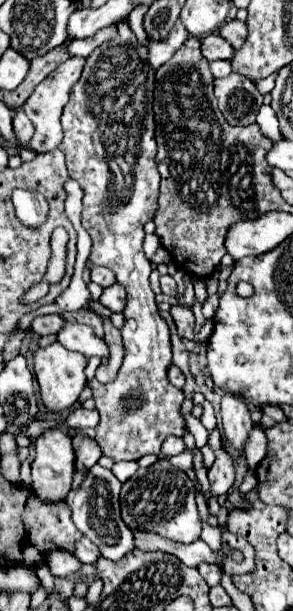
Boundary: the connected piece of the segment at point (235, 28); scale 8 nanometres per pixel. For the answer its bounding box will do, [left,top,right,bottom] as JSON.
[220,19,246,49]

